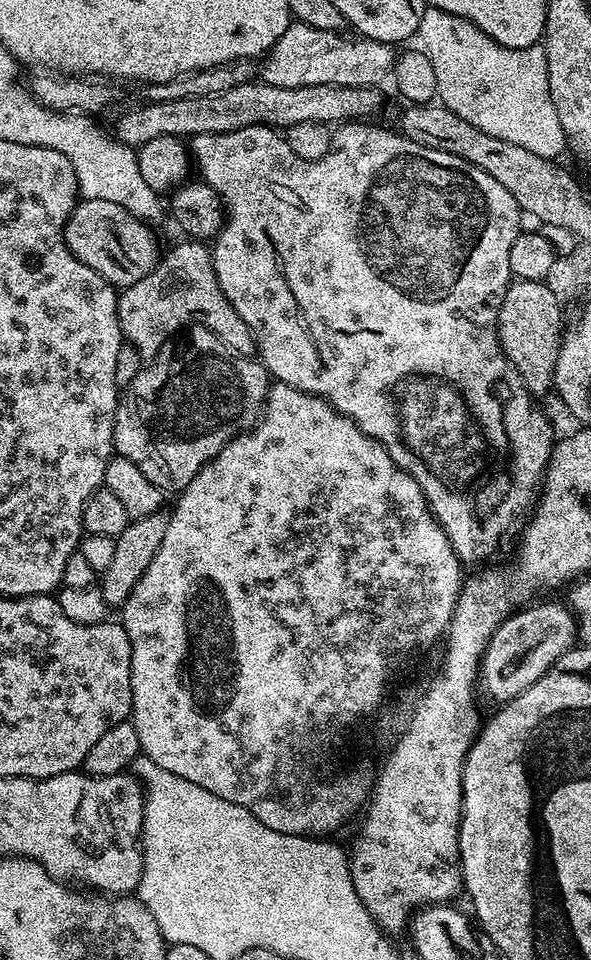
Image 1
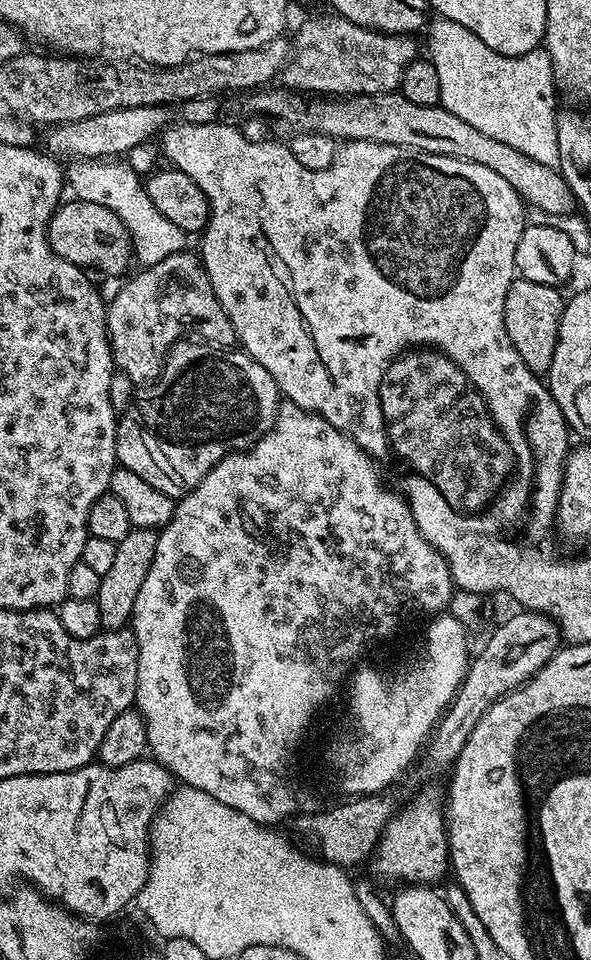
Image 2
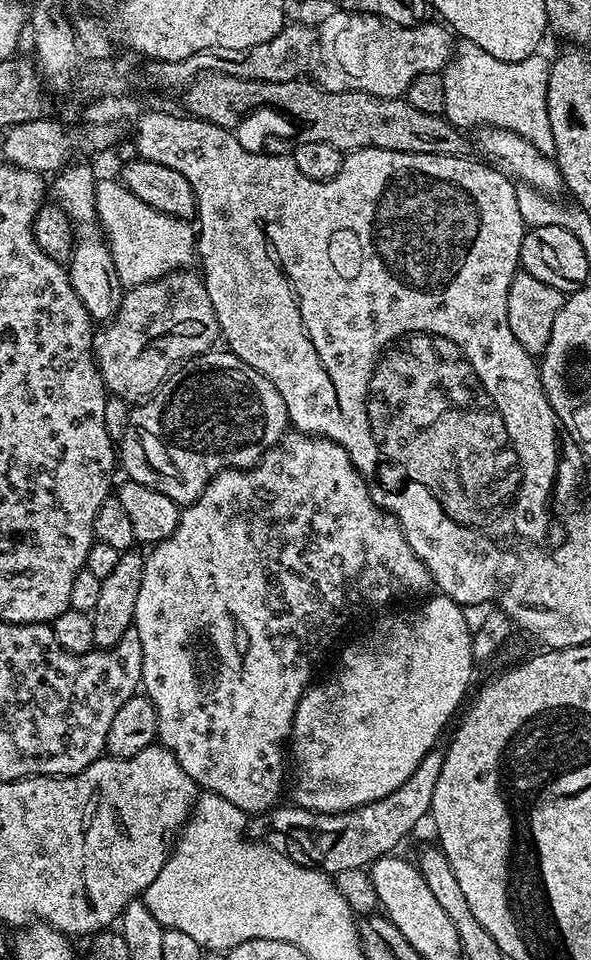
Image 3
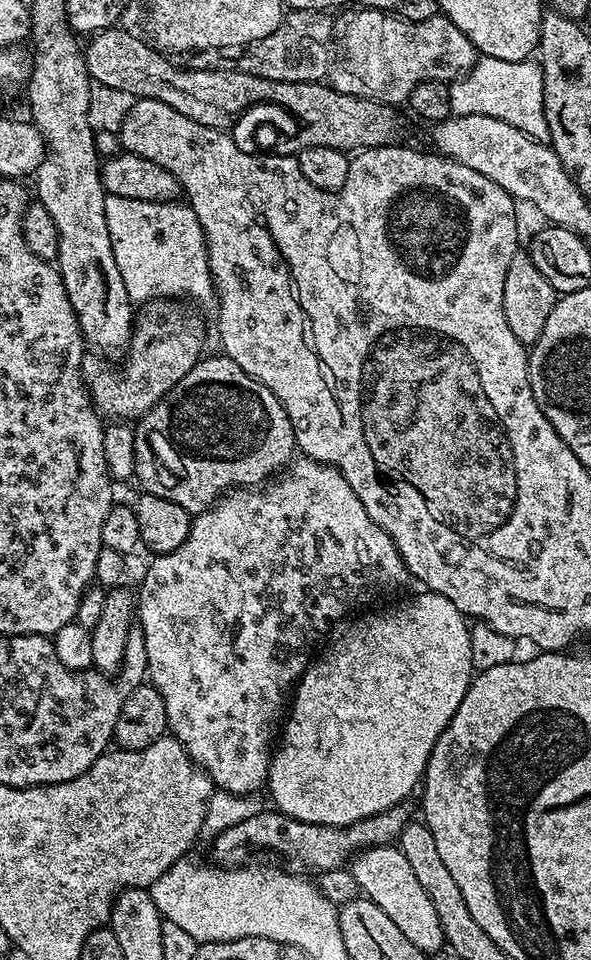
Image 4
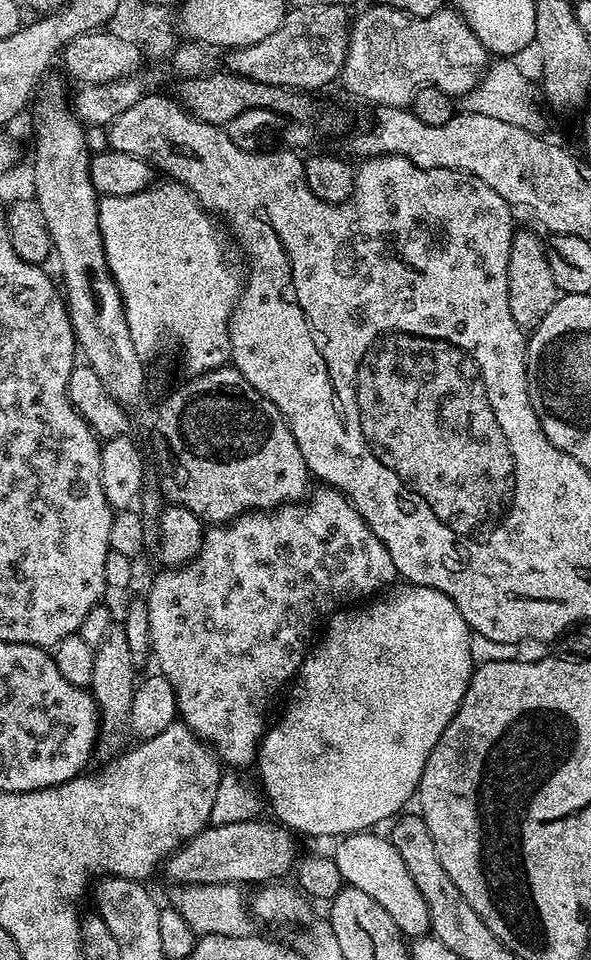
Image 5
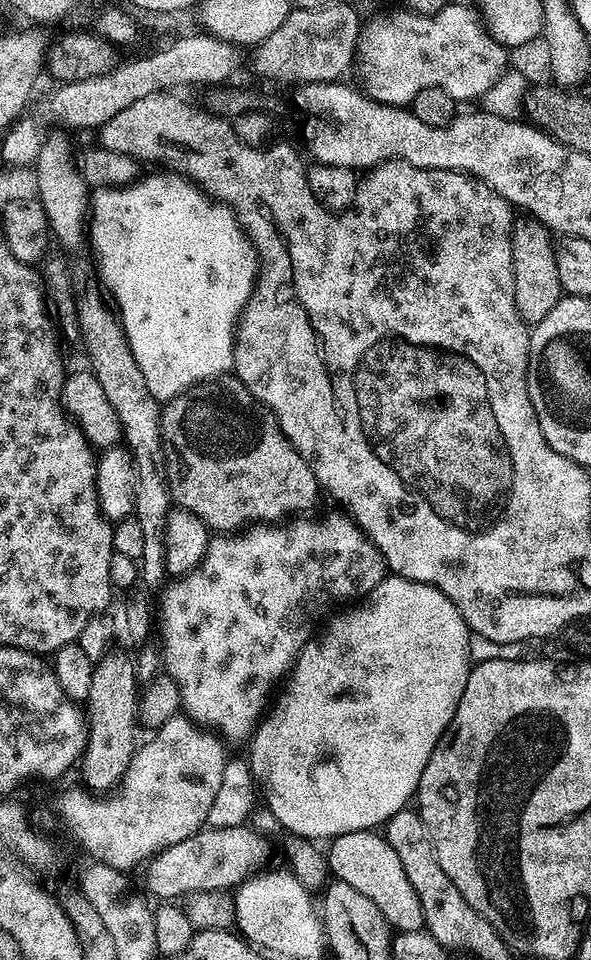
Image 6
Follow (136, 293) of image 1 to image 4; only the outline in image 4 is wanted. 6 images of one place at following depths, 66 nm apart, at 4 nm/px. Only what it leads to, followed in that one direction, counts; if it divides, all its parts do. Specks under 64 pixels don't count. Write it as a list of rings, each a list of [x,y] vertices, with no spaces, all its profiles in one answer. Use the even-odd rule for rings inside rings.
[[[157,298],[143,305],[144,313],[135,317],[132,342],[126,349],[128,361],[120,372],[112,365],[115,363],[104,358],[86,358],[82,362],[80,370],[97,412],[120,422],[135,421],[145,416],[201,360],[205,351],[204,328],[198,317],[176,304],[179,303],[172,298]]]

